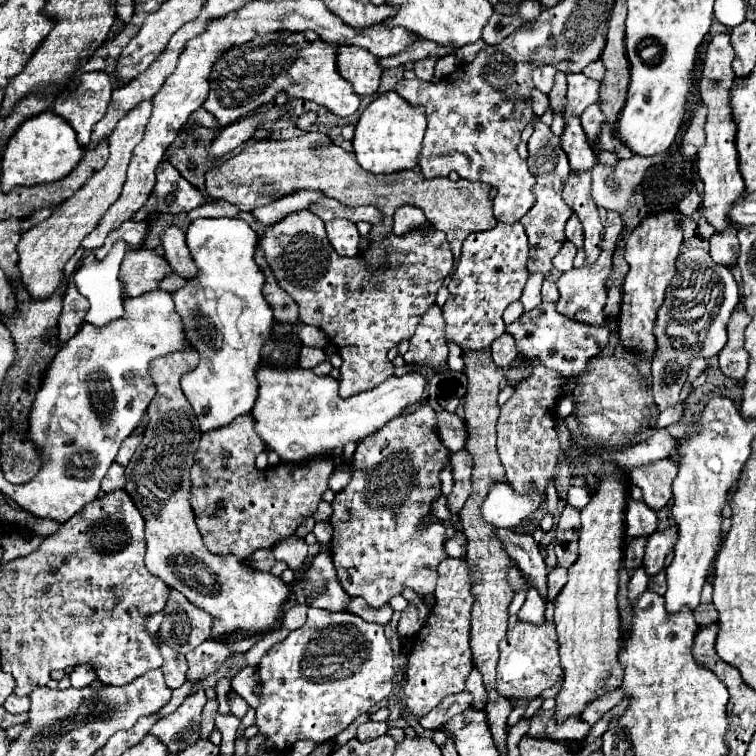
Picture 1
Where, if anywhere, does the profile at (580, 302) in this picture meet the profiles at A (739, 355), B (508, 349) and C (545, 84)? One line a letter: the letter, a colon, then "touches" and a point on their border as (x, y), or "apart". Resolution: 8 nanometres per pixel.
A: apart
B: apart
C: apart

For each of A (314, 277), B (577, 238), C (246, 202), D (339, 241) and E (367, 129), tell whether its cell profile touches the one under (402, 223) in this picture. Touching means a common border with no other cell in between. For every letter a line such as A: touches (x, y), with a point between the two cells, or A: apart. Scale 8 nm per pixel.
A: touches (409, 230)
B: apart
C: touches (411, 205)
D: apart
E: apart

